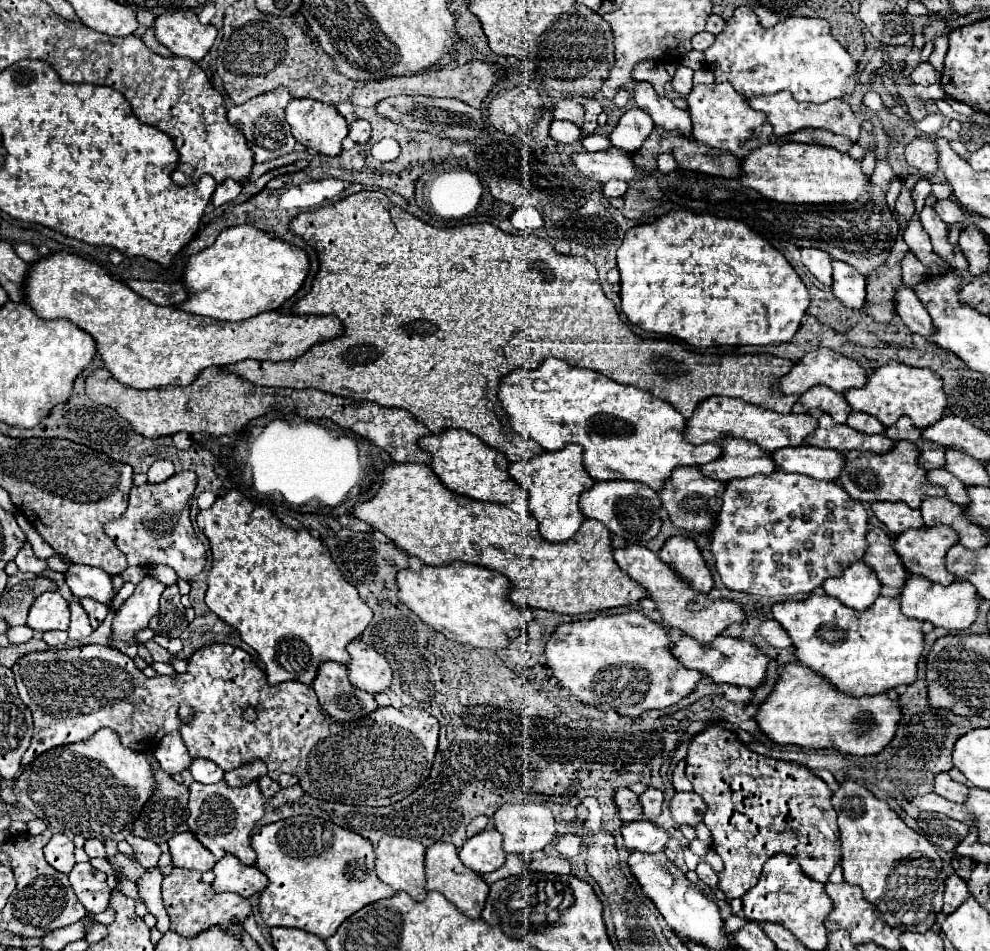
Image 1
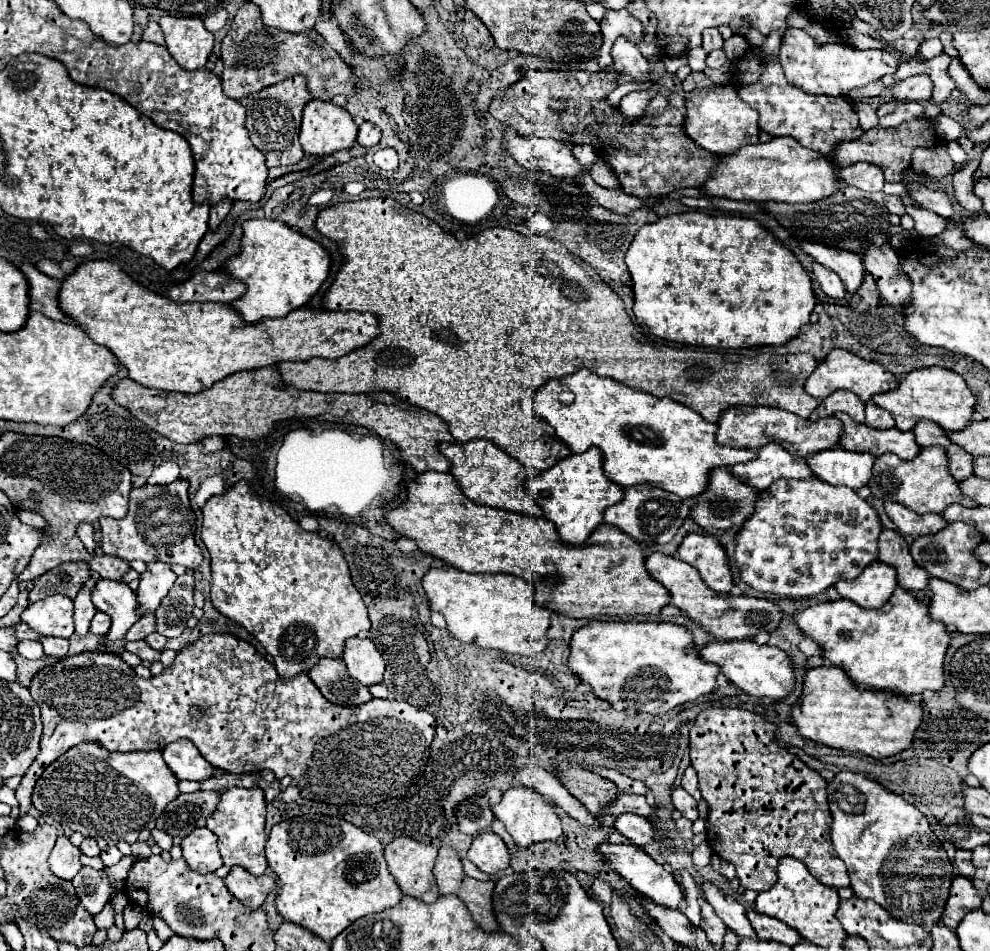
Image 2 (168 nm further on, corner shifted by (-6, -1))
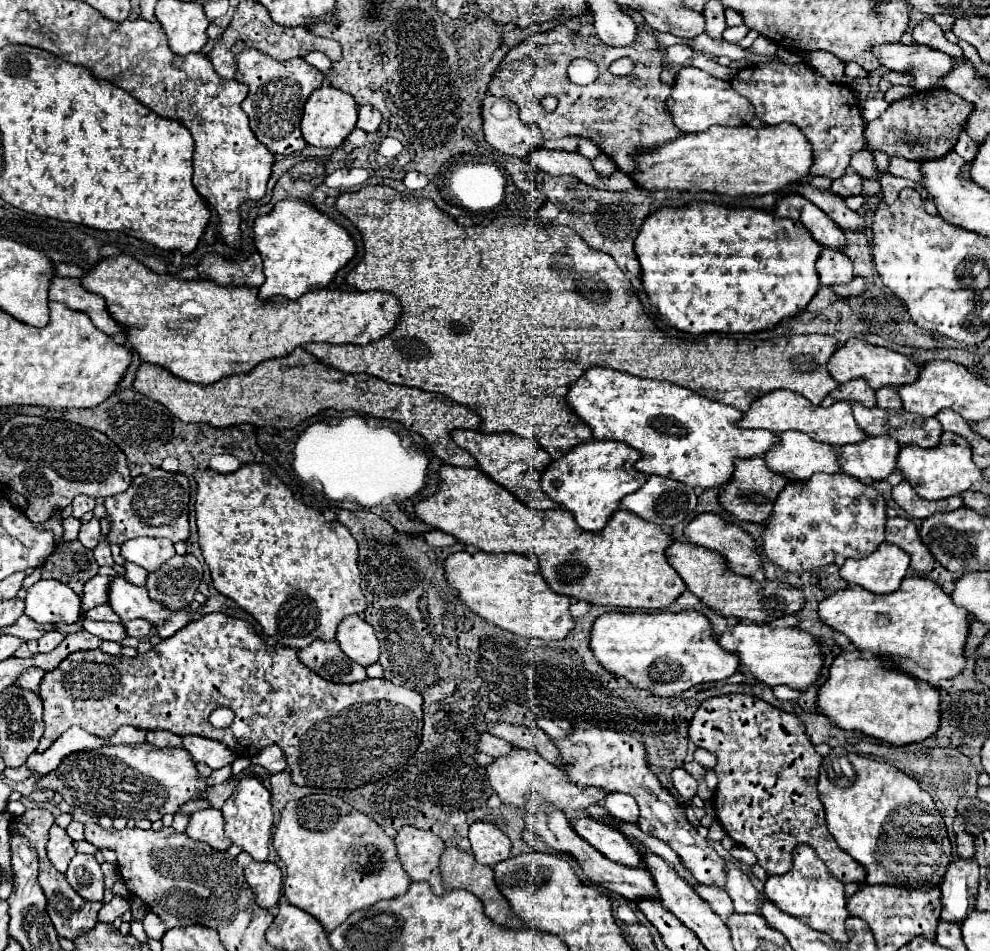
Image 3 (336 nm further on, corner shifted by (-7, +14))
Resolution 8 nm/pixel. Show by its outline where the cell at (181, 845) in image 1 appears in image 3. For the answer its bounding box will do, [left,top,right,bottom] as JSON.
[185,807,231,851]

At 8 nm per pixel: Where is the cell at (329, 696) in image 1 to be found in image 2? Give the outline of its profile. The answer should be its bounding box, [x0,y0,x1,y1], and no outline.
[308,658,372,706]

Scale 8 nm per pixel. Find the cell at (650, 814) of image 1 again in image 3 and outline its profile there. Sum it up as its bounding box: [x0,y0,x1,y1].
[487,749,609,811]

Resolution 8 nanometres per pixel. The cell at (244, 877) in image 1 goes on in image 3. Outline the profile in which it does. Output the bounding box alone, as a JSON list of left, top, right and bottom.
[237,851,281,909]

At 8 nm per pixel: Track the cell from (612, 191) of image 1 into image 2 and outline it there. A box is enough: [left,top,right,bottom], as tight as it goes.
[590,160,618,188]

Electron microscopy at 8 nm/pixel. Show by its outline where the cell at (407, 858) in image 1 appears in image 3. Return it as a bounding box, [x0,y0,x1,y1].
[395,825,445,895]

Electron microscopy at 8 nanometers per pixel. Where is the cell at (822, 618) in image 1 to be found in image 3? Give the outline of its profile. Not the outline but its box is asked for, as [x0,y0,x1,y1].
[819,575,973,687]

